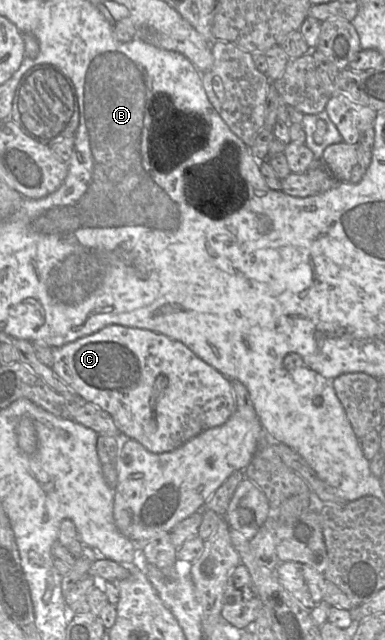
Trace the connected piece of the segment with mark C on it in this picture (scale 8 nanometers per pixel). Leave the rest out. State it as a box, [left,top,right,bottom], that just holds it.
[52,326,236,453]

